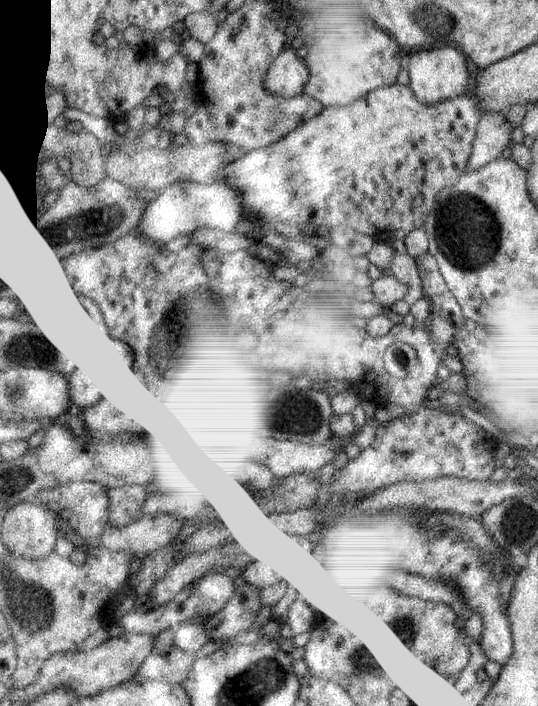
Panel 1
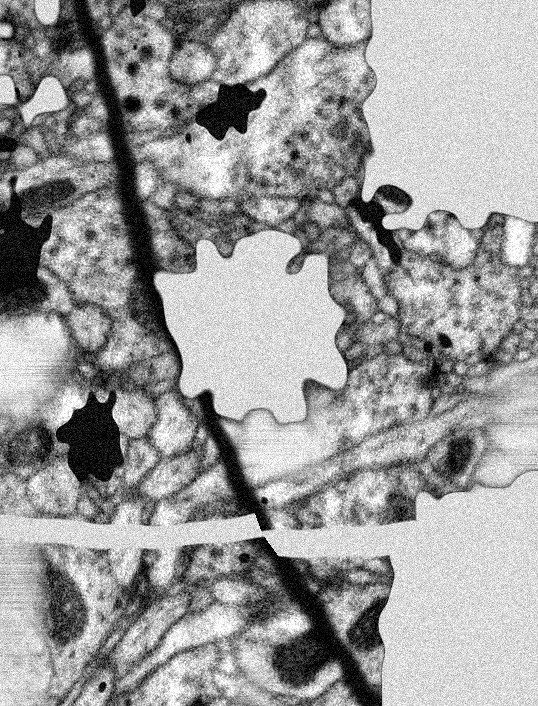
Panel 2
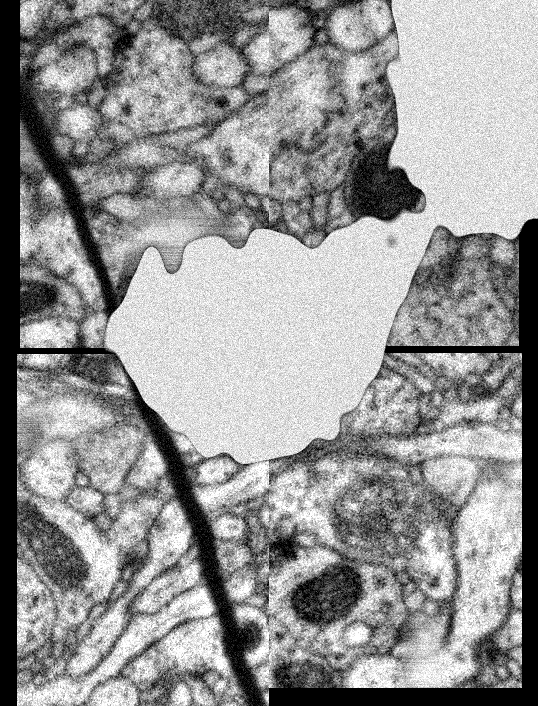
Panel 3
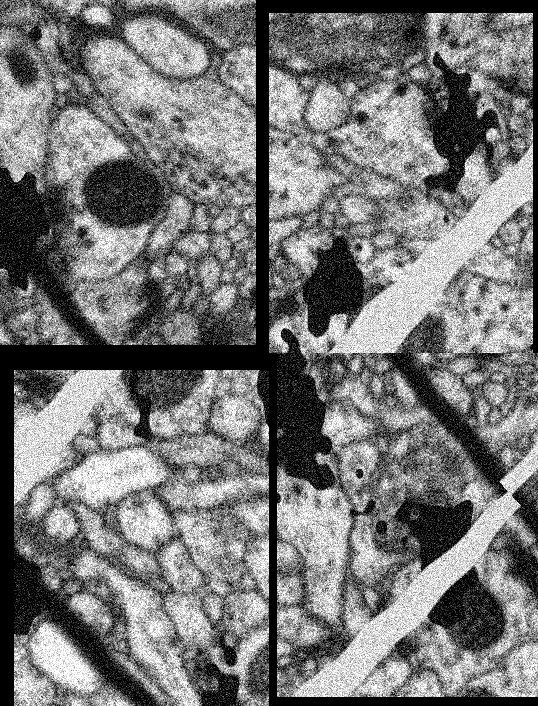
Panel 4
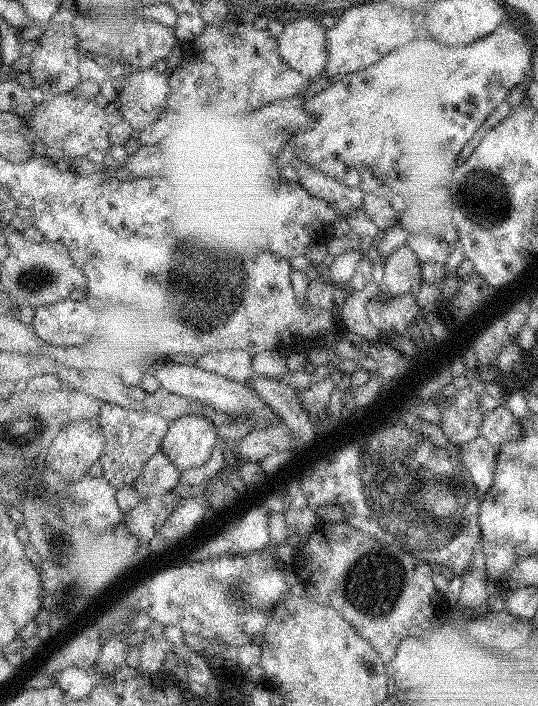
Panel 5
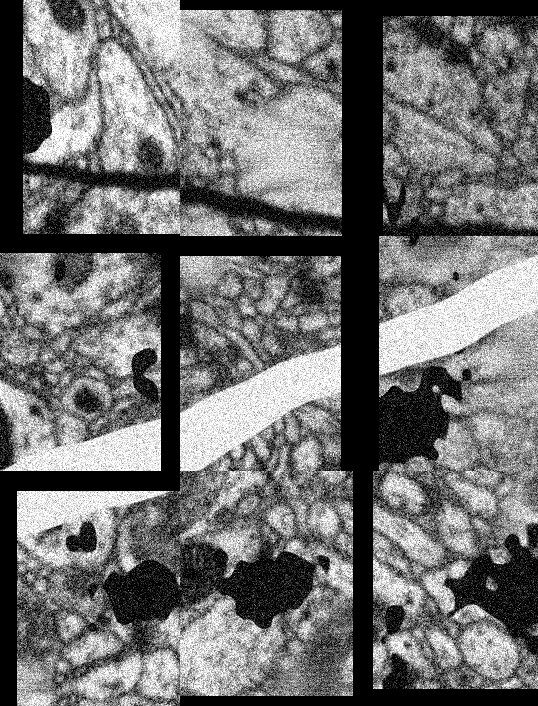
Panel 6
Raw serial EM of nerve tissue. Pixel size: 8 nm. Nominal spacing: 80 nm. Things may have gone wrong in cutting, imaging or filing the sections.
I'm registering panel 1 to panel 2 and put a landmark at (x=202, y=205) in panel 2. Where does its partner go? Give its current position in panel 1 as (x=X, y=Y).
(x=293, y=224)

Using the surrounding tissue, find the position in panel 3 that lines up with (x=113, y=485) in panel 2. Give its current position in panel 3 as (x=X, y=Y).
(x=116, y=481)

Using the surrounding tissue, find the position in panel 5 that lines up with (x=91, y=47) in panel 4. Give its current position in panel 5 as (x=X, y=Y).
(x=519, y=51)

